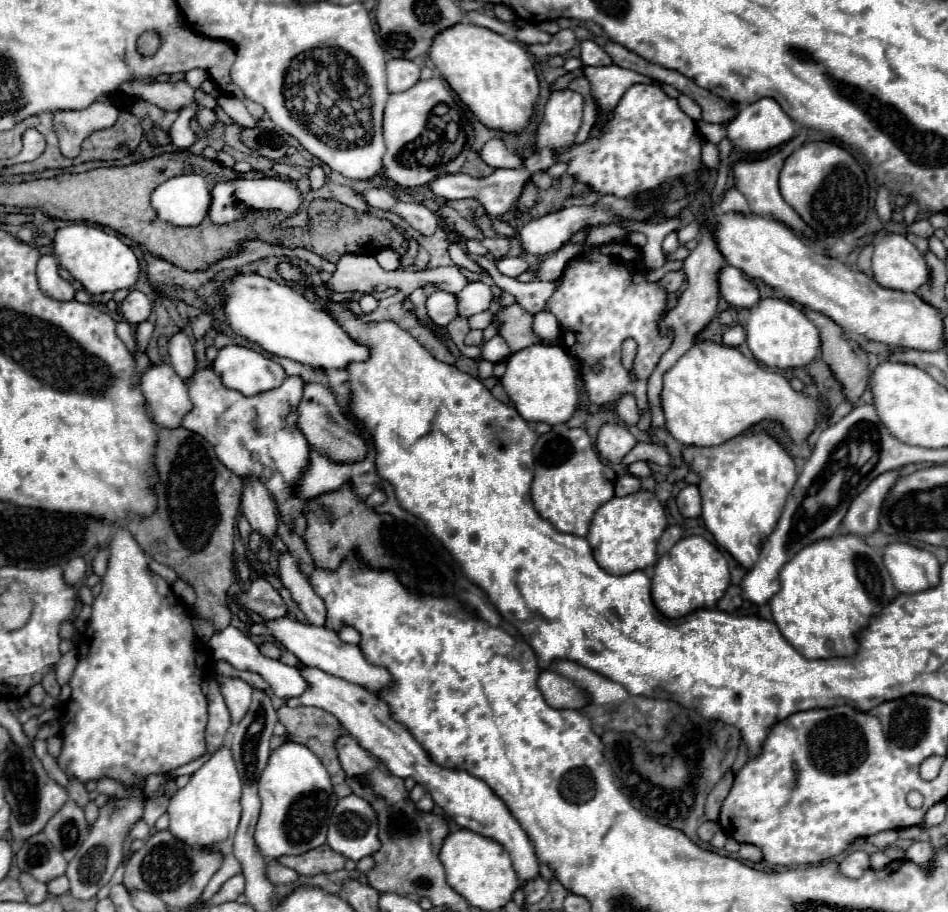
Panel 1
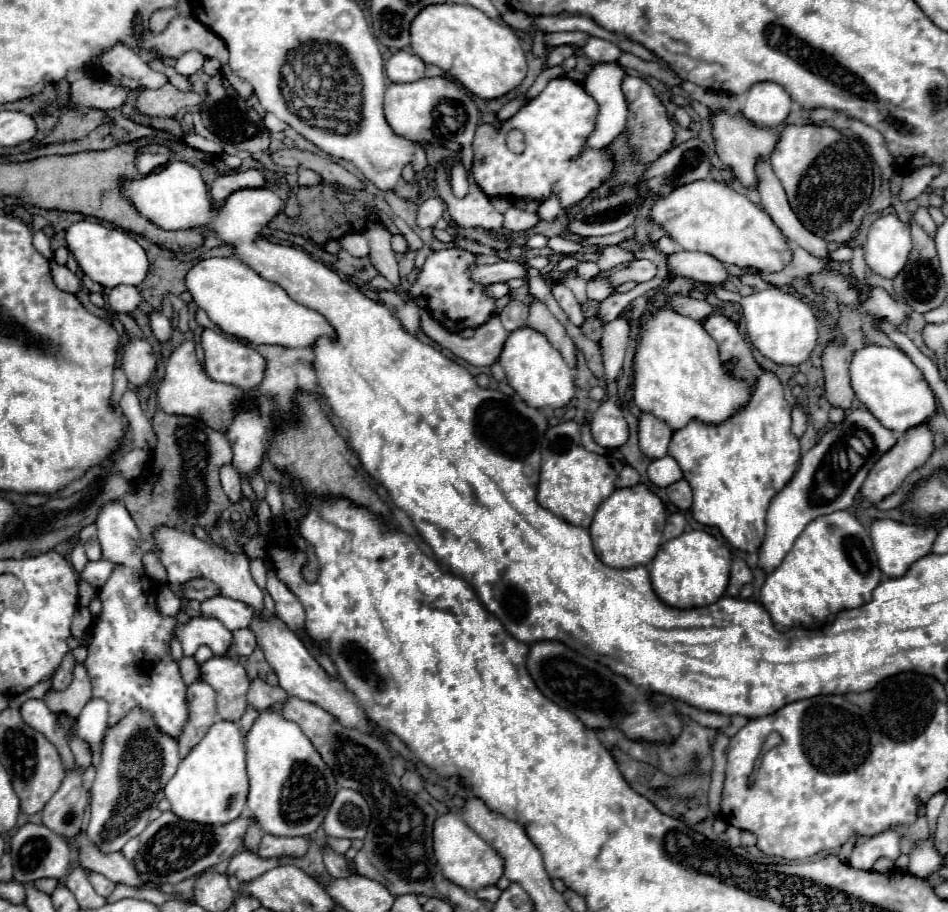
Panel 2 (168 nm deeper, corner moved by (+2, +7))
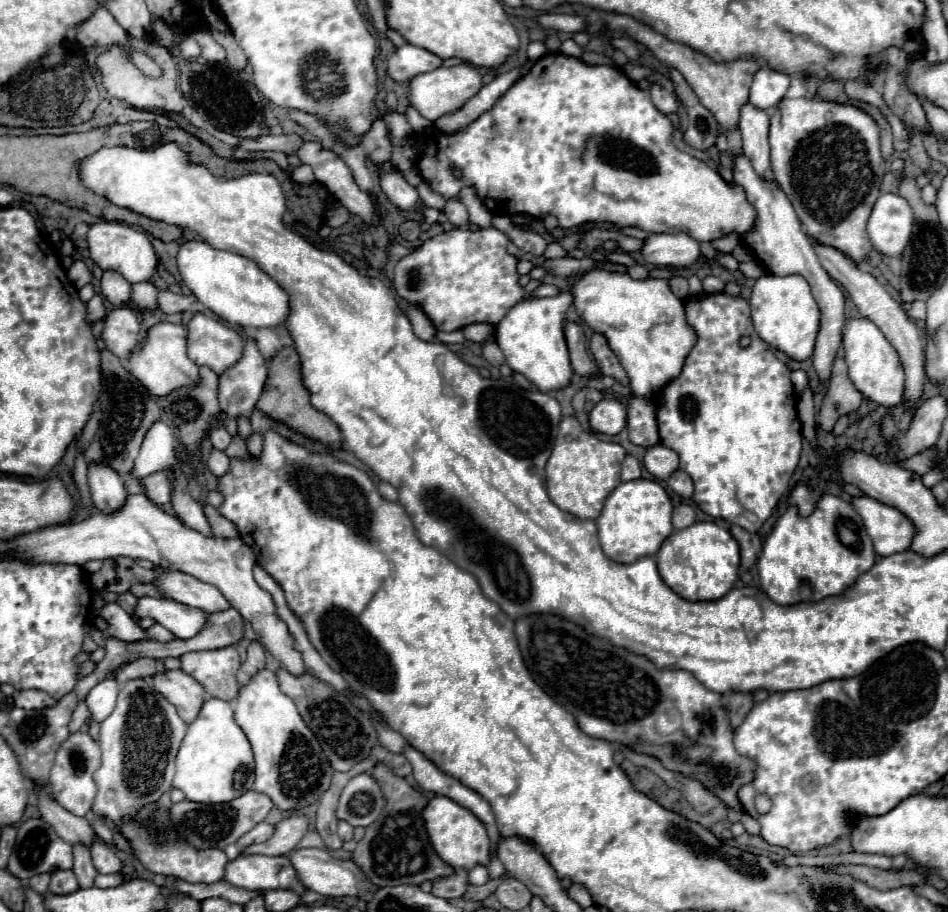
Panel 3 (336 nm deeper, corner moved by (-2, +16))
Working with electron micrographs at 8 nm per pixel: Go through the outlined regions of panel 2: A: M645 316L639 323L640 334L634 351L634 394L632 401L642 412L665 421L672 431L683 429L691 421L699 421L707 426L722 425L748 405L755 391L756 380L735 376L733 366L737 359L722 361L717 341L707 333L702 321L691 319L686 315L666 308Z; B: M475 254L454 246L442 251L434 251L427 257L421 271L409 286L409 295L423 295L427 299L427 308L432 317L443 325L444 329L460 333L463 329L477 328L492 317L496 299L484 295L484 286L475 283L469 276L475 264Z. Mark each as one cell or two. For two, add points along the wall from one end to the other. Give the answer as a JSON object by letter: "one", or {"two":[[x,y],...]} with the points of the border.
{"A":"one","B":"one"}

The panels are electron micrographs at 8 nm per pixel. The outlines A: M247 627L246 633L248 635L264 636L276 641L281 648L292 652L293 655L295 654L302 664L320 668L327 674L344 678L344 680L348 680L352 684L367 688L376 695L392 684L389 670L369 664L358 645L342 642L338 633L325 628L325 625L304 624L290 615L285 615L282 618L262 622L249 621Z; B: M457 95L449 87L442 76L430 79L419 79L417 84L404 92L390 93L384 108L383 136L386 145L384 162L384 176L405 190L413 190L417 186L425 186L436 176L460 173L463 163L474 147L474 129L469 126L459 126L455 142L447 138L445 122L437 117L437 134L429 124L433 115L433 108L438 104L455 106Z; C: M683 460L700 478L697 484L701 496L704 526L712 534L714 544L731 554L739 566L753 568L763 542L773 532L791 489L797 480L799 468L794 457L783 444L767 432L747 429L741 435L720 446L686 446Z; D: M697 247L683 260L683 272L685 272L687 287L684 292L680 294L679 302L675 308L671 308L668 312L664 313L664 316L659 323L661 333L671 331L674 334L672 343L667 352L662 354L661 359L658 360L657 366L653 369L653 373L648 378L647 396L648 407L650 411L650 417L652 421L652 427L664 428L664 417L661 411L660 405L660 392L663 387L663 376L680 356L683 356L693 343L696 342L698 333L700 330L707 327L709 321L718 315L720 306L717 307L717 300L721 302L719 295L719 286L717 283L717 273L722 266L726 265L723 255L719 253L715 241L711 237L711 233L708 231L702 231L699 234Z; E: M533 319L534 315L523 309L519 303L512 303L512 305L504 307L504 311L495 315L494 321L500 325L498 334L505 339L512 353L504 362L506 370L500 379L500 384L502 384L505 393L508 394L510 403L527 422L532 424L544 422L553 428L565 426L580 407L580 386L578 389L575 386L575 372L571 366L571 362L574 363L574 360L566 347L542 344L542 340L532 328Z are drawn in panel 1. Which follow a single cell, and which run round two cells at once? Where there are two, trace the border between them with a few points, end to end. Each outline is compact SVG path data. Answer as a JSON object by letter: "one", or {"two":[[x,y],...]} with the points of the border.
{"A":"one","B":"one","C":"one","D":"one","E":{"two":[[541,343],[532,343],[512,353]]}}

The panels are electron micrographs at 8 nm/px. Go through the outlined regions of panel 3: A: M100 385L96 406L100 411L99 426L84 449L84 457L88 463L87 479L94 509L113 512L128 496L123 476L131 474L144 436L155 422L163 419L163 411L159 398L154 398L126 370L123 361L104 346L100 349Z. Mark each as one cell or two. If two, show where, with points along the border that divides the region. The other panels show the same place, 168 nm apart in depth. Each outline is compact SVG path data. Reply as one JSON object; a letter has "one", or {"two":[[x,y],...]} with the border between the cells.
{"A":{"two":[[88,463],[90,461],[106,463],[122,476]]}}

